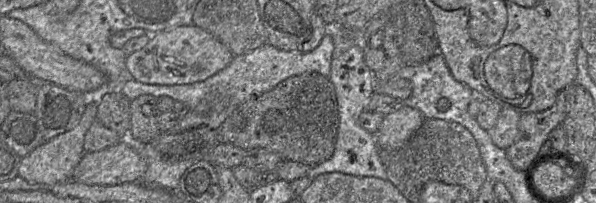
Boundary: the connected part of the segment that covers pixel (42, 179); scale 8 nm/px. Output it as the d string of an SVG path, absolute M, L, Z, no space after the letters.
M97 95L89 96L85 111L76 126L50 140L46 140L42 145L38 146L28 155L22 157L18 168L18 176L30 183L46 184L65 182L72 179L73 171L85 153L85 134L92 123L96 120L97 107Z

